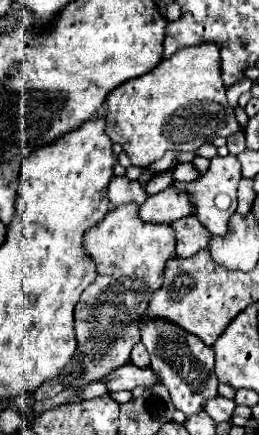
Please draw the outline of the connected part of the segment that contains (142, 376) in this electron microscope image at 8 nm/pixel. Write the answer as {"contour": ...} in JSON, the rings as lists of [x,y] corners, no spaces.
{"contour":[[[132,363],[122,365],[120,369],[116,369],[116,373],[110,373],[108,377],[104,377],[104,381],[100,381],[108,387],[110,393],[114,391],[132,391],[134,387],[152,387],[154,383],[158,383],[156,375],[152,373],[152,369],[140,369]]]}

